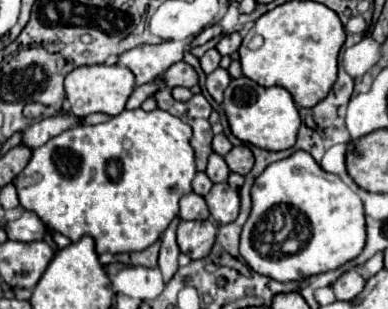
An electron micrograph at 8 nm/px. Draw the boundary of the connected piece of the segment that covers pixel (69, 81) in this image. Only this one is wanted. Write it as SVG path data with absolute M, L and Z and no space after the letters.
M123 65L77 67L65 77L65 93L71 105L71 113L75 117L85 117L89 113L105 113L105 115L115 117L125 109L125 103L133 89L135 89L135 77Z

